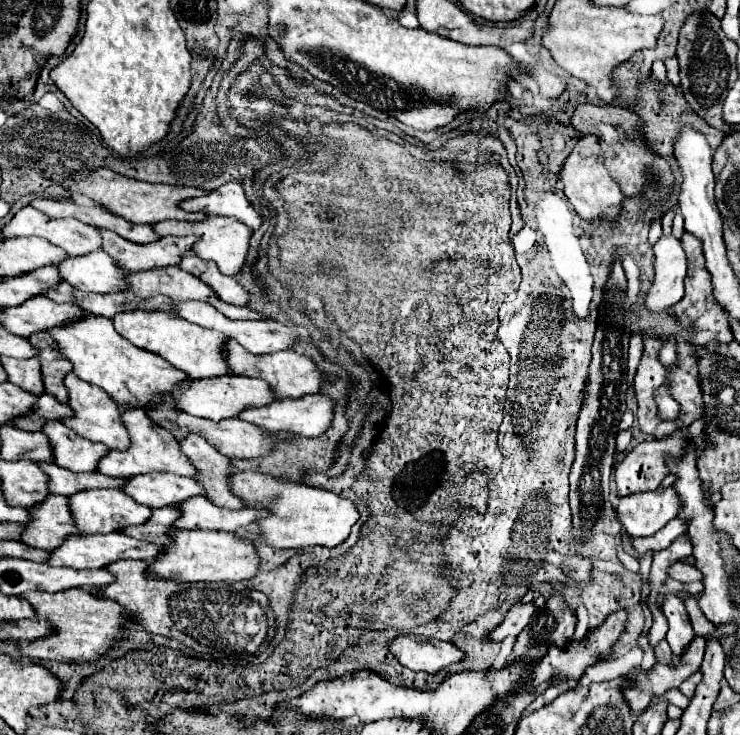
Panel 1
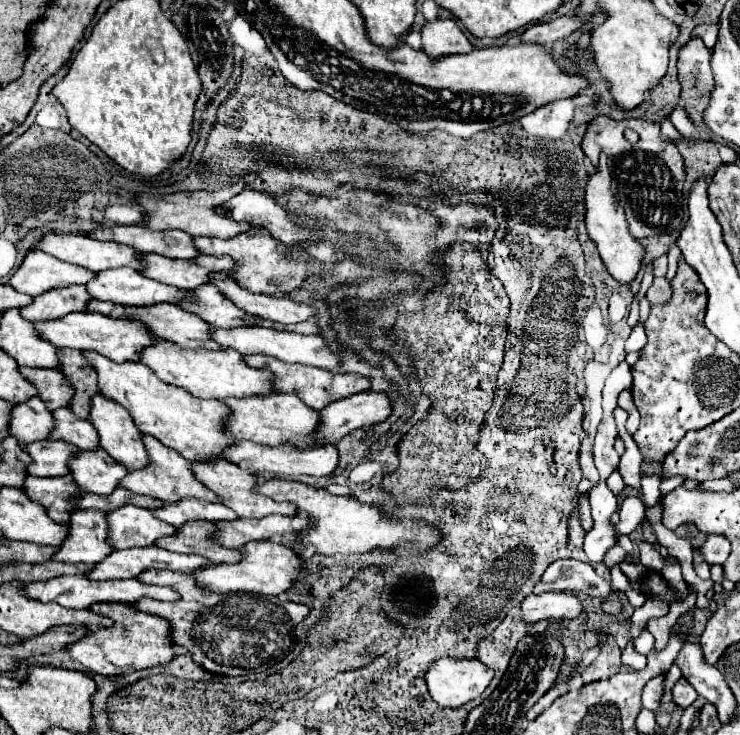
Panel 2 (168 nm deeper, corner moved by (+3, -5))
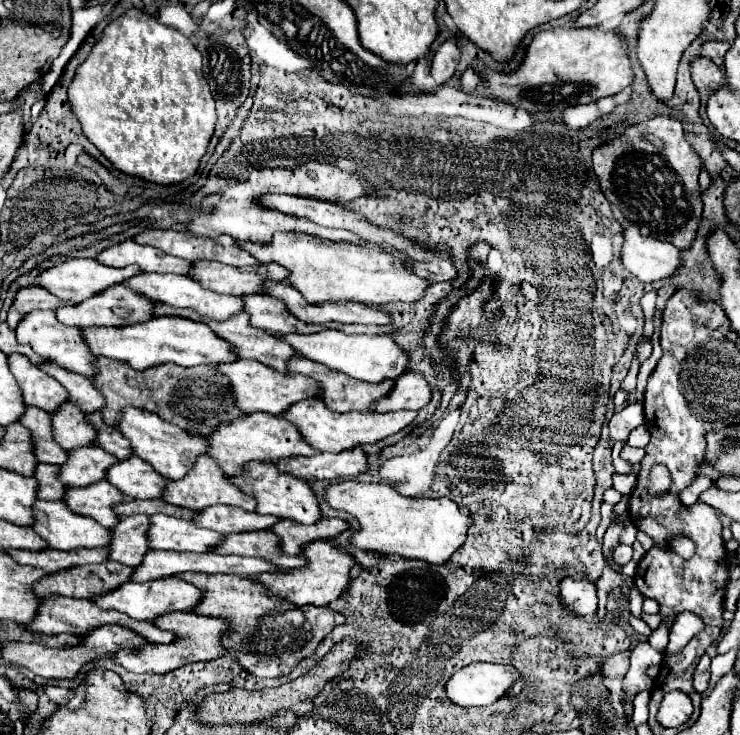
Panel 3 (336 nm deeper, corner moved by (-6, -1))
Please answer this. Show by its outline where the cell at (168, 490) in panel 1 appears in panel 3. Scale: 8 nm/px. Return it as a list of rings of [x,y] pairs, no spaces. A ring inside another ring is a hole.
[[[215,504],[199,512],[191,522],[199,528],[209,528],[219,534],[245,532],[245,530],[269,530],[279,518],[261,516],[257,512],[243,512],[241,508],[227,508],[225,504]]]

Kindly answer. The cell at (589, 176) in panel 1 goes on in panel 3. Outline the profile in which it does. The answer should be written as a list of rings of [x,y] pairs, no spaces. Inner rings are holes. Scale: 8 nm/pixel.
[[[635,222],[621,226],[621,264],[641,282],[655,282],[669,276],[679,264],[679,250],[671,242],[641,236]]]

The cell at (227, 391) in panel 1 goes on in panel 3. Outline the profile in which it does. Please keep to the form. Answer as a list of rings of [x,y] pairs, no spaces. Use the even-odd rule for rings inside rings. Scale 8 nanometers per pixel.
[[[319,398],[317,400],[301,400],[299,404],[293,404],[283,412],[285,420],[291,420],[299,432],[303,432],[303,440],[311,444],[317,452],[341,452],[345,448],[353,448],[359,444],[373,444],[377,440],[383,440],[401,428],[409,426],[417,412],[401,410],[401,412],[387,412],[387,414],[377,414],[377,412],[331,412]]]

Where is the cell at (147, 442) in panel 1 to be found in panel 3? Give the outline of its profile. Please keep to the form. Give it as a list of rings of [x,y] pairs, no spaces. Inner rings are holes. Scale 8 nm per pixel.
[[[203,454],[199,456],[199,460],[195,460],[195,468],[191,468],[191,472],[181,478],[181,480],[167,480],[167,492],[163,492],[163,500],[169,502],[169,504],[177,504],[177,506],[183,506],[183,508],[189,508],[189,510],[203,510],[207,506],[213,506],[213,504],[229,504],[229,506],[239,506],[247,512],[253,512],[255,510],[255,500],[251,496],[247,496],[245,492],[241,492],[237,486],[233,486],[223,470],[217,466],[217,462],[209,456],[209,454]]]

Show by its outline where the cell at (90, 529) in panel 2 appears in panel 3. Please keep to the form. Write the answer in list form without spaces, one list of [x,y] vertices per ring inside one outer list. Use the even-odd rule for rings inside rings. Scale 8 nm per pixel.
[[[143,514],[119,516],[119,522],[111,528],[111,544],[107,546],[109,548],[107,558],[127,564],[131,568],[139,566],[143,552],[149,550],[147,528],[149,528],[149,518]]]

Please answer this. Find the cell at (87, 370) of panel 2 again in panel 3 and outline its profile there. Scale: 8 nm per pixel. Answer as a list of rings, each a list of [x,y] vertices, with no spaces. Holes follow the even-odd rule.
[[[95,356],[93,360],[95,376],[91,382],[105,398],[105,408],[101,410],[103,422],[109,426],[115,426],[119,420],[119,414],[125,406],[139,406],[155,412],[165,422],[171,422],[183,430],[201,430],[209,432],[219,422],[229,422],[243,412],[235,408],[233,394],[229,390],[229,382],[219,376],[209,366],[195,366],[195,368],[183,368],[177,364],[161,364],[147,370],[133,370],[129,364],[111,360],[107,356]]]

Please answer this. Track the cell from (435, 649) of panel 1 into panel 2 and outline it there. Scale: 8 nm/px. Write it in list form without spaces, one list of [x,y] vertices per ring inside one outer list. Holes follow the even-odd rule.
[[[436,660],[426,670],[428,690],[442,708],[460,708],[478,698],[494,678],[494,670],[480,660]]]

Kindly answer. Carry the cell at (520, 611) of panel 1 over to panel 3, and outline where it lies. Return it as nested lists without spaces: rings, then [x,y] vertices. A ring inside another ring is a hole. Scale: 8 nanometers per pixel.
[[[567,576],[559,584],[561,584],[559,586],[559,600],[569,612],[573,612],[575,616],[581,616],[581,618],[595,614],[597,590],[595,590],[593,582],[589,582],[587,578],[575,580],[575,578]]]

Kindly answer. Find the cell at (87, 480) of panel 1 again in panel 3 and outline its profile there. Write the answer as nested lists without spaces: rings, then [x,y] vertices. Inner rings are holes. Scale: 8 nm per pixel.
[[[129,500],[129,502],[119,502],[115,504],[115,512],[121,516],[121,514],[169,514],[169,516],[175,516],[175,518],[187,518],[191,520],[197,512],[193,510],[185,510],[185,508],[179,508],[175,504],[167,504],[165,500]]]

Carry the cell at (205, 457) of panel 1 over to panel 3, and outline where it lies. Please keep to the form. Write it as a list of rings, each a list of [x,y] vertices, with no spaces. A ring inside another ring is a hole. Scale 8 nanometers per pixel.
[[[265,462],[247,464],[247,472],[243,472],[243,476],[231,476],[229,480],[257,500],[255,512],[259,512],[259,514],[291,518],[291,520],[297,520],[301,524],[315,524],[321,518],[317,498],[311,492],[311,488],[307,486],[307,482],[303,482],[291,474],[279,472],[275,468],[275,464],[265,464]]]

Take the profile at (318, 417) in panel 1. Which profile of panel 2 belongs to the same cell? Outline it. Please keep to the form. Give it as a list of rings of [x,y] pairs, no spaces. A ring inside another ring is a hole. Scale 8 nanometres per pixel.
[[[360,392],[338,400],[320,412],[322,428],[318,440],[324,444],[336,444],[342,436],[356,428],[372,428],[384,422],[392,414],[392,400],[386,392]]]

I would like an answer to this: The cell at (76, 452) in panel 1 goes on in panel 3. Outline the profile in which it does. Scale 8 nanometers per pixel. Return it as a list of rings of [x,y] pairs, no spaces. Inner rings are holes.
[[[129,456],[127,460],[115,462],[107,474],[105,480],[111,482],[119,492],[123,492],[129,498],[161,498],[161,492],[165,488],[165,478],[159,476],[151,464],[145,460],[139,460],[139,456]]]

